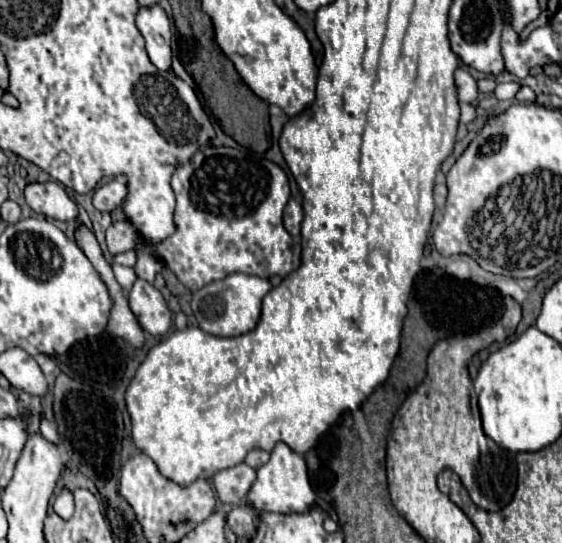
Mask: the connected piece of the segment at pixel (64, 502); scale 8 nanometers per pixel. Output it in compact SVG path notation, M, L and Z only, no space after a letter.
M64 489L58 499L54 501L54 513L60 515L62 519L70 519L70 515L74 513L74 501L72 501L72 493L68 489Z

